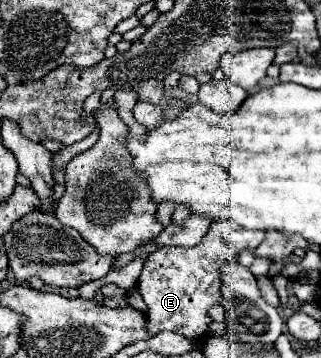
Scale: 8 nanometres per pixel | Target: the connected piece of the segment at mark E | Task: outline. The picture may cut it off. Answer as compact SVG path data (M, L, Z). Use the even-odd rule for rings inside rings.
M211 222L201 244L193 248L163 246L147 256L137 282L137 292L147 304L147 332L177 332L189 340L209 338L209 308L221 302L221 274L227 262L237 260L243 250L255 250L265 232L247 230L237 222Z

